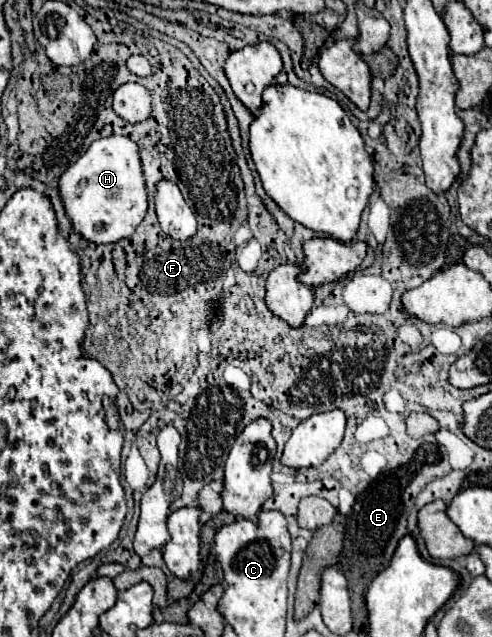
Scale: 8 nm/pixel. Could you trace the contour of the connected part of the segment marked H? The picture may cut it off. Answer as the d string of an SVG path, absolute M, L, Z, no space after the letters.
M105 137L91 147L59 177L59 199L71 221L73 233L103 245L115 243L135 233L147 211L141 159L137 145L129 137Z

